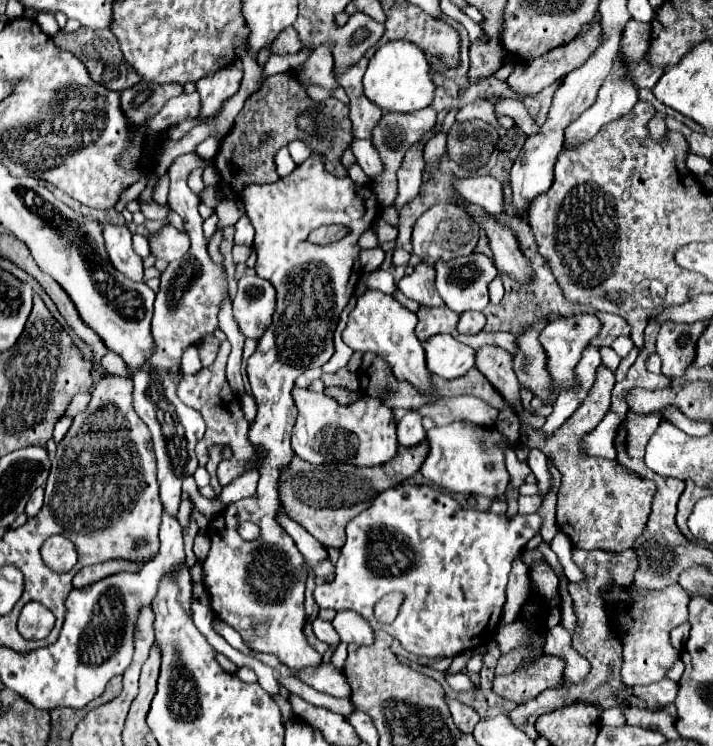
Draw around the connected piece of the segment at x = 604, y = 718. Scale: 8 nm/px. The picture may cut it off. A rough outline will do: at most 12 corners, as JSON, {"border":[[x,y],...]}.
{"border":[[619,707],[601,713],[603,725],[625,725],[625,717]]}

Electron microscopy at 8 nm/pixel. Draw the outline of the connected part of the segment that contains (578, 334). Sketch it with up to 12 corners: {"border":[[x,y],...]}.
{"border":[[593,315],[551,321],[539,335],[551,391],[575,381],[575,363],[599,333]]}

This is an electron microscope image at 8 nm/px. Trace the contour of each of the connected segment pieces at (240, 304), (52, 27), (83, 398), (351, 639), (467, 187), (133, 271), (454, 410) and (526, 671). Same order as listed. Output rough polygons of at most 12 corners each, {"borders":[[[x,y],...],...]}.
{"borders":[[[255,273],[237,281],[233,317],[247,339],[271,325],[275,289]],[[41,13],[37,23],[51,37],[60,30],[54,16]],[[89,393],[75,395],[66,409],[65,417],[75,417],[86,409]],[[339,611],[333,627],[343,643],[369,645],[371,625],[353,611]],[[455,177],[455,191],[503,215],[503,185],[493,177]],[[103,225],[111,265],[131,281],[143,279],[143,261],[131,231]],[[447,397],[417,409],[435,425],[469,419],[491,427],[497,409],[477,397]],[[541,655],[493,679],[493,691],[521,705],[563,685],[561,657]]]}

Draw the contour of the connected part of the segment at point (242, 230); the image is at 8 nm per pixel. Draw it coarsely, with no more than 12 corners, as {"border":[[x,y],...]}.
{"border":[[247,215],[235,223],[235,245],[253,245]]}

